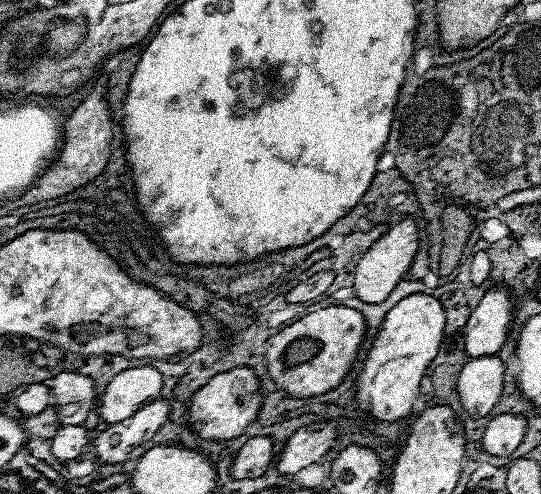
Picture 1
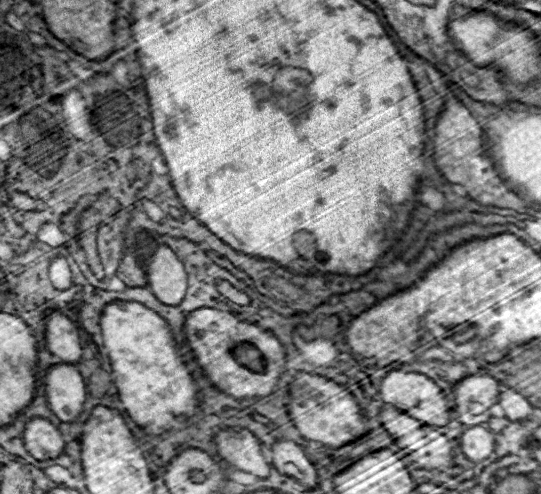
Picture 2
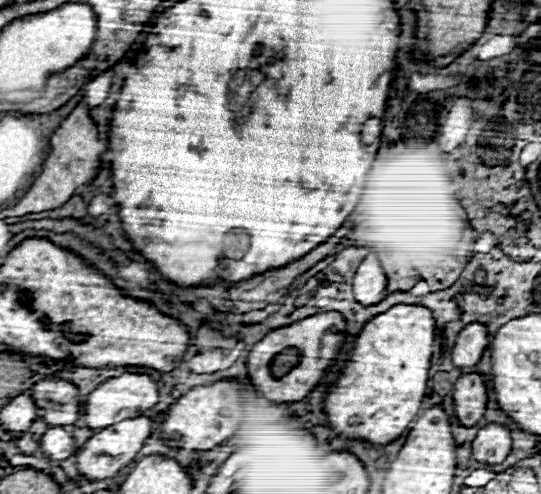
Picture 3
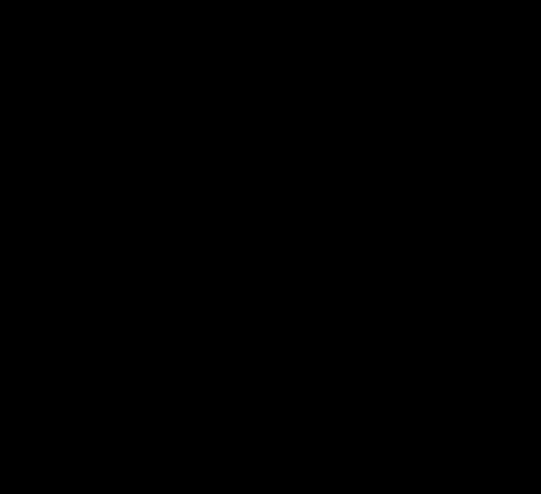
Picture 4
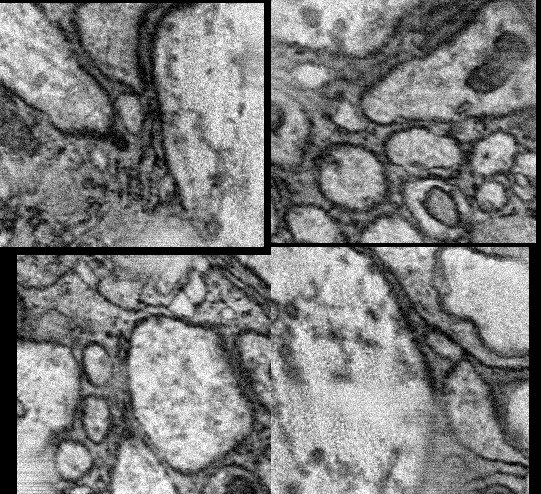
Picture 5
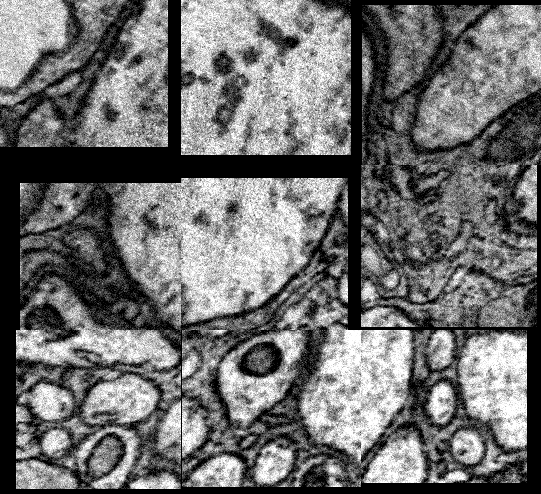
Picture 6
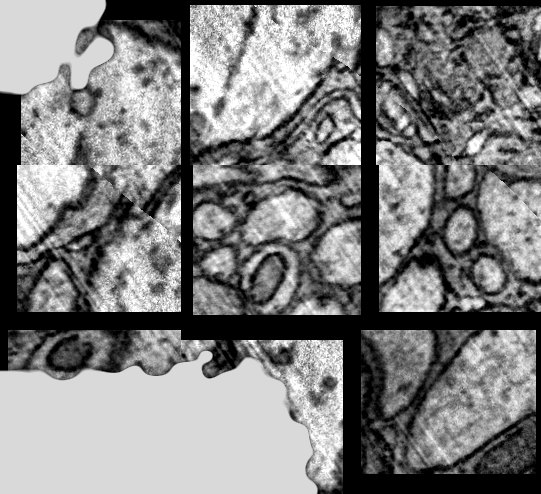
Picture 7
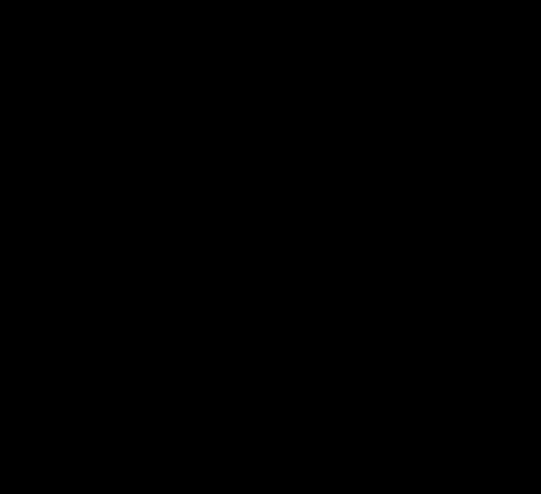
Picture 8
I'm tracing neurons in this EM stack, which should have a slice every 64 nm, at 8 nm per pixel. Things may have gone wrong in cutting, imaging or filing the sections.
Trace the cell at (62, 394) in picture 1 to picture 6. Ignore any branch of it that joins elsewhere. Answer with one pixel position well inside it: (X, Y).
(47, 403)

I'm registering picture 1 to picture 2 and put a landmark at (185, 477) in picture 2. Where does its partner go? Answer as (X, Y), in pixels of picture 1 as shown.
(355, 477)

